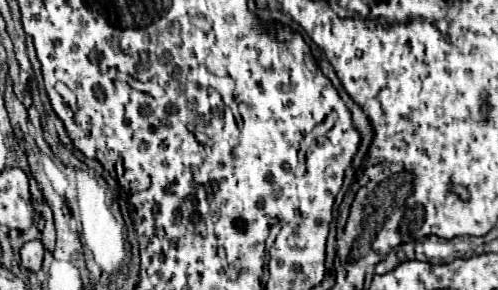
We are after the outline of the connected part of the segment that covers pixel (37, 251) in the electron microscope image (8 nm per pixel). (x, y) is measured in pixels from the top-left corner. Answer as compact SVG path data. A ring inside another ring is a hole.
M27 241L23 247L21 247L21 265L33 273L37 273L41 269L41 263L43 263L43 245L39 241Z

